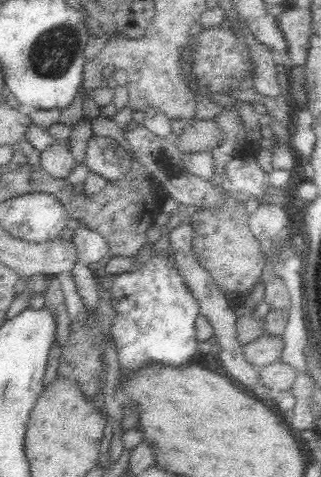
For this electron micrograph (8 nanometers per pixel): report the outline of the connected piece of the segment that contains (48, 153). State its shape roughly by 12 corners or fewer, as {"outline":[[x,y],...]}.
{"outline":[[58,139],[40,153],[39,166],[64,179],[76,161]]}

